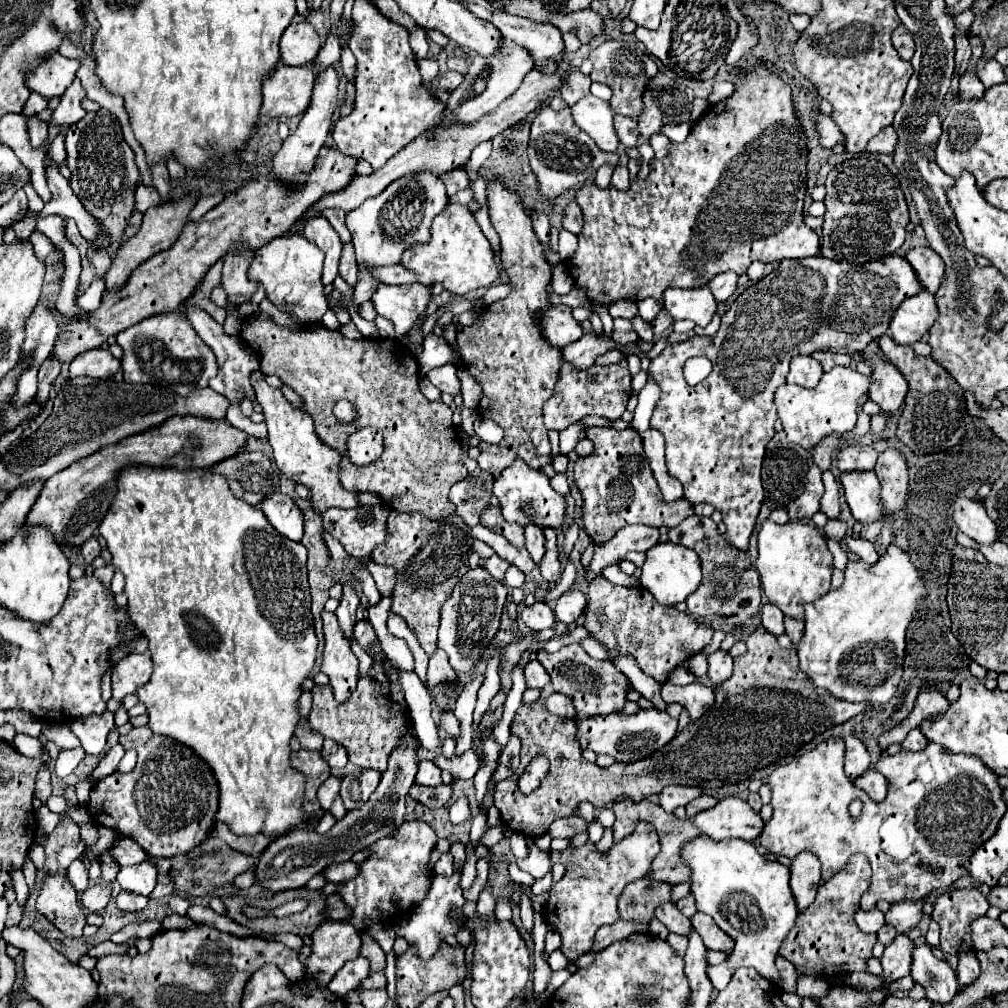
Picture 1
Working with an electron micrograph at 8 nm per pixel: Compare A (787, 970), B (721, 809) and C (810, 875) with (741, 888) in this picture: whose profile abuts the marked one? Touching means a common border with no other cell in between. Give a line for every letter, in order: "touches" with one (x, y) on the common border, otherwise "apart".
A: touches (777, 969)
B: touches (725, 839)
C: touches (791, 891)

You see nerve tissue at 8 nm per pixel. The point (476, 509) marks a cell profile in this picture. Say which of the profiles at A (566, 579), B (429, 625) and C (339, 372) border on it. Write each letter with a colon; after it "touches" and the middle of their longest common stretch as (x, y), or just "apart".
A: apart
B: touches (463, 520)
C: touches (449, 492)

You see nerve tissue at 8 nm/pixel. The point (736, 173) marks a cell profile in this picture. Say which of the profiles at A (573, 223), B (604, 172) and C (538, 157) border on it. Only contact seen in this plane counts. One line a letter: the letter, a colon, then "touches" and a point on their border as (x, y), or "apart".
A: touches (581, 213)
B: touches (599, 186)
C: touches (584, 183)

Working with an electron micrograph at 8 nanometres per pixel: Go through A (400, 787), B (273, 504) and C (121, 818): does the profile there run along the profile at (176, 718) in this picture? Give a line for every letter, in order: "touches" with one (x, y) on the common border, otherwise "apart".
A: touches (288, 831)
B: touches (275, 528)
C: touches (200, 756)

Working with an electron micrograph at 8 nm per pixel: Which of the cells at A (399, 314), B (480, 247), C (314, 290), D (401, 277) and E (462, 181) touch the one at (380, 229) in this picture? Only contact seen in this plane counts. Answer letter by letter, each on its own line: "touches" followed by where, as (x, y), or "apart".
A: touches (373, 289)
B: touches (429, 234)
C: apart
D: touches (378, 266)
E: touches (443, 185)

